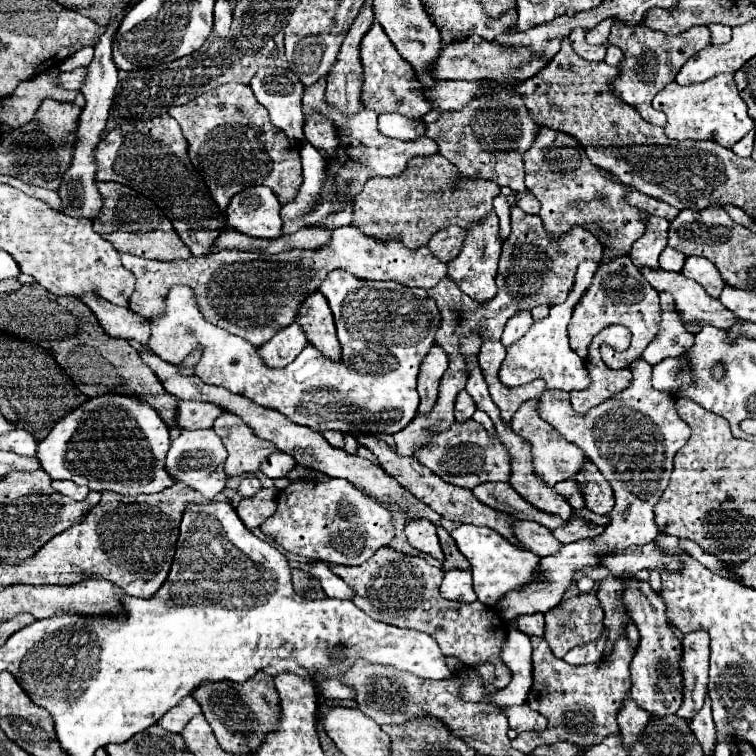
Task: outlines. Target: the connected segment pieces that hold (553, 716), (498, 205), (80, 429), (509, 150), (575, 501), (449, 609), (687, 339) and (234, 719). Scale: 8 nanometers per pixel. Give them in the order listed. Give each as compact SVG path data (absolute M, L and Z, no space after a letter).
M621 634L613 650L607 658L583 664L583 666L569 666L565 660L553 656L545 636L533 636L533 688L529 692L529 706L547 716L549 726L545 732L519 732L511 746L529 754L533 746L553 744L559 740L569 740L579 746L593 746L599 744L605 736L609 736L617 728L617 706L621 706L621 698L629 694L629 662L635 654L629 638Z
M497 194L493 198L493 208L495 208L495 212L497 212L499 220L501 220L501 240L505 240L507 234L509 234L509 230L511 230L511 224L509 224L509 212L511 210L509 210L509 204L507 204L507 200L505 200L503 194Z
M105 394L87 400L59 420L37 446L37 460L51 480L73 480L89 490L113 490L125 496L165 490L173 480L165 474L169 428L141 398Z
M481 80L481 84L487 86L487 94L473 98L461 110L443 112L437 122L427 124L427 132L425 134L439 144L439 154L443 154L451 164L455 164L463 176L493 180L499 186L509 186L513 192L523 194L523 192L527 192L523 154L531 148L541 124L537 124L533 120L531 112L527 110L527 106L523 102L523 96L519 92L515 92L515 86L517 86L515 82L501 82L499 90L493 88L493 84L499 84L495 80Z
M569 478L569 480L557 482L557 484L555 484L555 490L557 490L557 494L561 494L561 496L567 498L567 502L571 504L573 510L579 510L579 508L585 506L585 496L583 496L581 484L579 484L577 480Z
M381 548L375 552L375 556L371 556L365 564L361 566L333 566L331 568L339 578L343 578L349 586L353 586L355 590L355 598L353 602L371 618L385 622L385 624L393 624L393 626L401 626L401 628L415 628L421 632L431 634L439 648L443 650L445 656L455 656L459 658L465 666L473 666L479 664L483 660L489 660L495 664L497 668L497 678L495 678L495 686L501 690L511 682L511 670L505 666L505 662L501 660L501 648L505 644L507 638L507 622L503 620L503 616L499 614L499 610L495 610L495 626L493 626L493 608L485 606L483 602L475 600L471 604L467 602L453 602L453 600L445 600L439 594L439 584L441 584L441 568L435 568L431 564L427 564L423 558L413 558L413 556L405 556L399 554L391 548Z
M661 292L661 322L655 340L645 348L643 358L649 364L659 364L665 358L677 358L691 350L693 334L685 330L681 318L675 312L671 294Z
M257 670L255 676L249 680L237 684L237 682L203 682L195 692L191 694L207 718L215 738L219 740L221 748L231 754L241 754L257 750L263 734L273 730L277 724L277 690L273 686L273 678L261 670Z

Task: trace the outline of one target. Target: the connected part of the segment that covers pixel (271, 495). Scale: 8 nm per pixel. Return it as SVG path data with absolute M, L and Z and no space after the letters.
M263 488L251 498L243 498L237 504L237 514L247 530L259 528L277 508L277 488Z

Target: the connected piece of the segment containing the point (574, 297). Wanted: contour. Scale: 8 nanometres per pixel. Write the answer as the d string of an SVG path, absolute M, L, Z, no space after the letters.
M581 260L577 266L575 282L571 286L567 300L563 304L551 306L551 312L547 318L535 322L529 328L529 332L521 340L515 342L515 346L507 348L507 356L505 356L505 362L501 366L501 382L505 386L511 386L511 388L523 386L523 384L533 382L535 378L543 378L547 382L547 388L559 388L559 390L567 390L567 392L583 390L585 386L589 386L589 376L587 376L585 364L569 346L567 324L569 324L569 318L573 314L575 304L581 300L581 296L589 288L589 282L591 282L595 270L597 270L595 260Z

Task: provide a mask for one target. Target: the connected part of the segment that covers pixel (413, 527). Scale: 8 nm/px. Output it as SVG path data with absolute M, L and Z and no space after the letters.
M417 518L417 520L411 520L407 522L405 526L405 536L409 540L409 544L413 548L417 548L419 552L423 554L429 554L433 556L435 560L443 562L443 550L439 546L439 538L435 534L435 526L425 520L425 518Z

